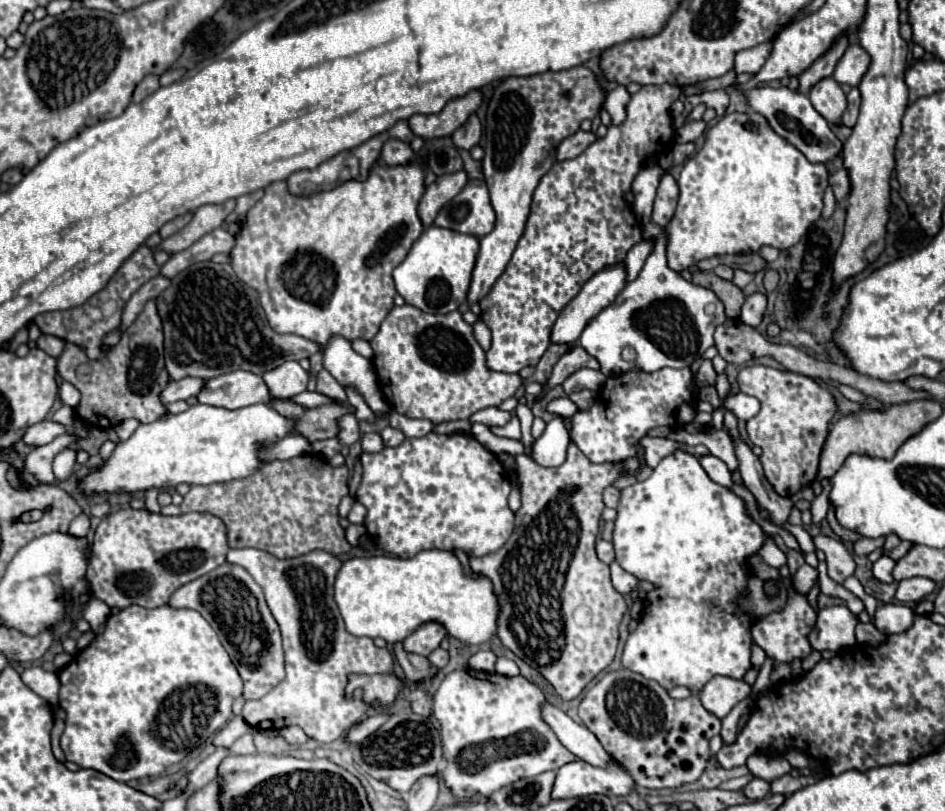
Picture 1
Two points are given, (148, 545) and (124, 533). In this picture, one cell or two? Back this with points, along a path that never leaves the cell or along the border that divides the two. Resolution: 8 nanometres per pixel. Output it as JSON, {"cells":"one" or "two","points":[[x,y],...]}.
{"cells":"one","points":[[136,543]]}

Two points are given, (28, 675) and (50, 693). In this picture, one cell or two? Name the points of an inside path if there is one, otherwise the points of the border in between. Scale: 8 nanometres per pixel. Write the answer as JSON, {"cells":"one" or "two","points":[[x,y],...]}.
{"cells":"one","points":[[41,684]]}

